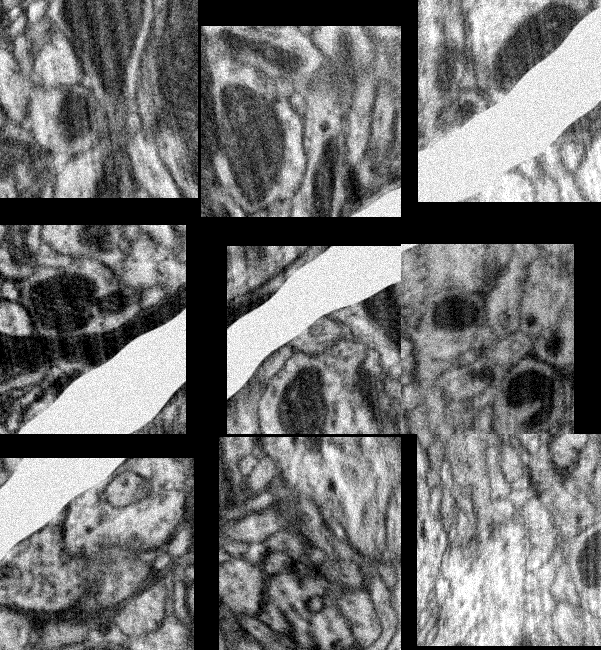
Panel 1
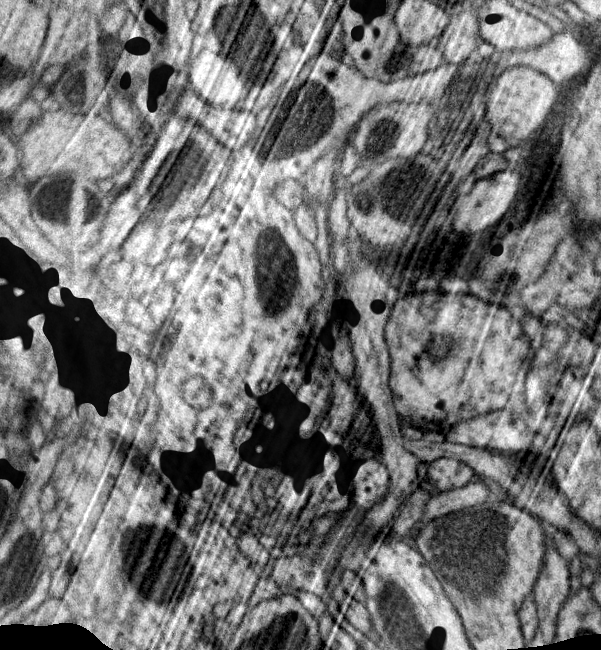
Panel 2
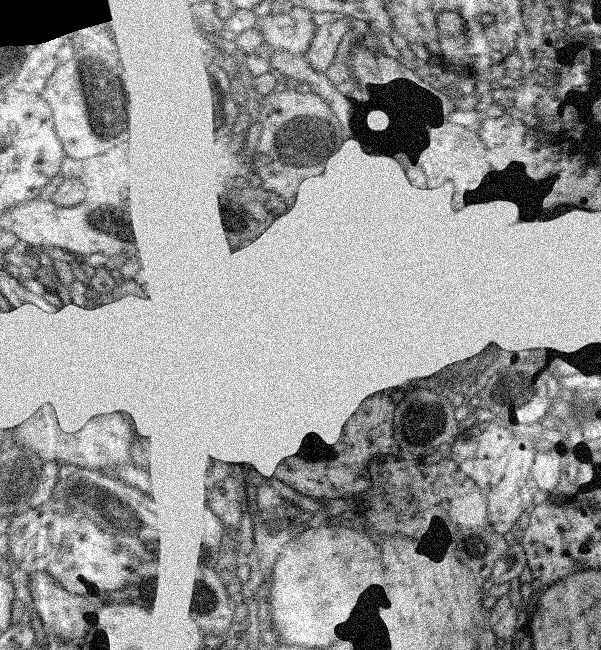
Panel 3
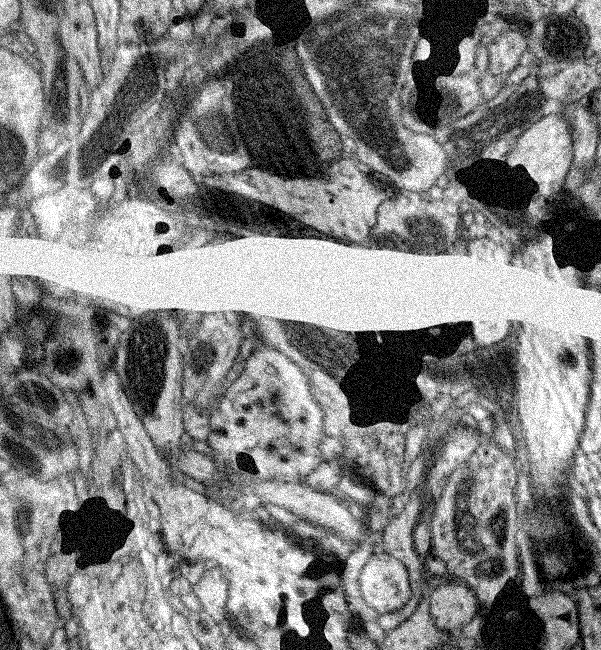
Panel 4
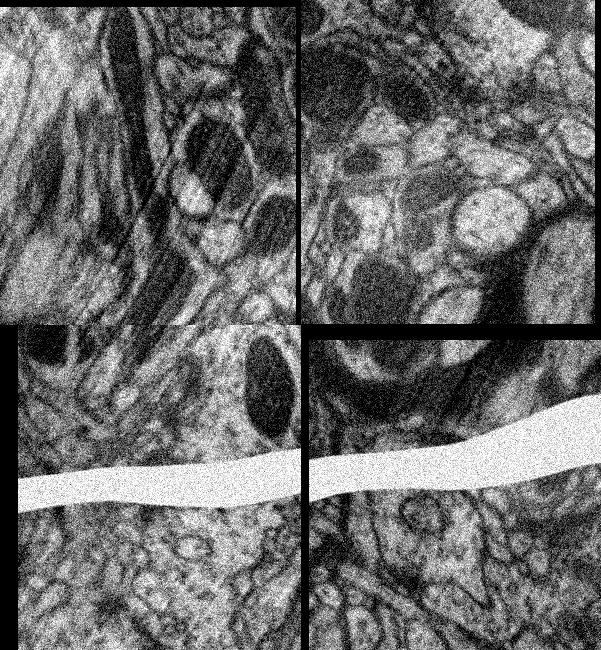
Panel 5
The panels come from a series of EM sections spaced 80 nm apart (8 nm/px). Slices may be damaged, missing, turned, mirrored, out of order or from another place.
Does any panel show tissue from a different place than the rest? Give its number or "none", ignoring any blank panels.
3

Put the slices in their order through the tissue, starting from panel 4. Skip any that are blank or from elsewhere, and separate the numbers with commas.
4, 1, 5, 2

